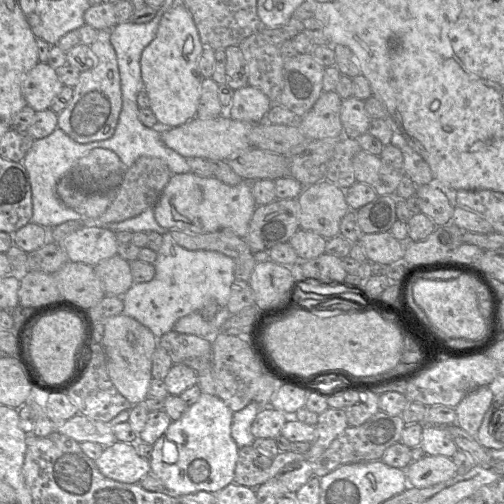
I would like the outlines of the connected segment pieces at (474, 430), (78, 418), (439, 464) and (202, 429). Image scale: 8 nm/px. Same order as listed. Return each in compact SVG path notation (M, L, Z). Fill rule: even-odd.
M482 386L469 393L456 407L456 424L477 439L484 416L492 405L494 388Z
M126 410L110 422L104 423L77 413L71 419L56 424L56 431L71 437L78 443L94 442L103 447L108 447L117 442L113 427L117 424L128 422L129 416L130 410Z
M425 455L406 468L408 487L428 488L453 478L457 474L452 458Z
M202 393L198 401L188 407L181 418L171 422L164 435L154 443L150 459L151 473L163 481L168 493L174 496L199 491L217 493L234 482L239 448L231 435L233 413L216 395Z

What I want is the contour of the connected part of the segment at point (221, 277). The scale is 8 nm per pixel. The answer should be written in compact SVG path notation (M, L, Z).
M163 234L162 246L154 263L155 277L145 283L134 283L122 296L123 314L146 326L159 340L173 330L182 317L199 312L205 304L216 301L226 307L234 275L235 260L217 251L187 250L179 246L169 234Z

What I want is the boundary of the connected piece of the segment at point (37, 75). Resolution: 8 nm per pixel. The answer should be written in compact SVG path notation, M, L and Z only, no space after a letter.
M39 62L24 77L21 90L26 104L39 112L50 108L63 87L56 70Z

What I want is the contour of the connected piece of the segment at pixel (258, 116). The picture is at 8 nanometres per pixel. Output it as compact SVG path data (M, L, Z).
M246 85L234 91L231 104L224 108L222 106L220 115L242 122L261 123L272 105L261 90Z

